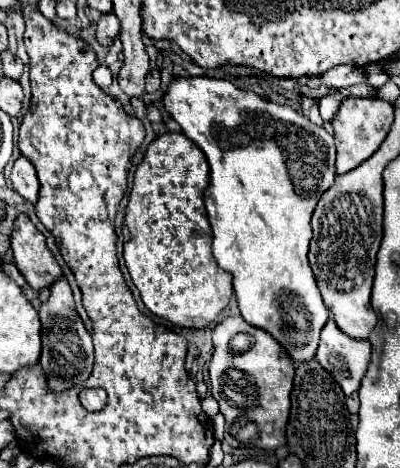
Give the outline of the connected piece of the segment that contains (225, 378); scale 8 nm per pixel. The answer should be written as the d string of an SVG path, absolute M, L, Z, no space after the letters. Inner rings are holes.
M241 315L223 319L213 329L213 359L209 365L211 395L225 415L225 443L231 447L259 447L259 449L279 449L287 445L285 427L291 411L291 389L295 363L291 355L283 351L267 331L249 325ZM237 333L247 333L251 337L251 347L245 353L231 349L231 339Z

